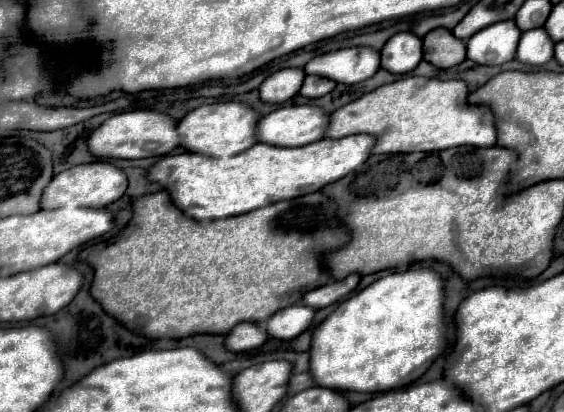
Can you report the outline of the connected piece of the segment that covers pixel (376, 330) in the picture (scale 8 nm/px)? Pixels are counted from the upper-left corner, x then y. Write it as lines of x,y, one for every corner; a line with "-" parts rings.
408,269
380,277
342,301
312,335
310,373
320,387
380,393
418,381
446,351
446,281
434,269

